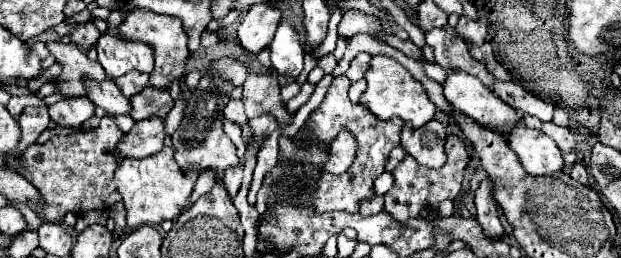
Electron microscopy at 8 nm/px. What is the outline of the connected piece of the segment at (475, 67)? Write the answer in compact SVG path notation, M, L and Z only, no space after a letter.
M452 27L424 31L424 37L426 37L426 45L430 45L434 49L436 63L442 69L464 69L466 73L472 73L486 87L492 89L494 75L486 69L486 65L482 61L478 61L470 55L464 39Z

